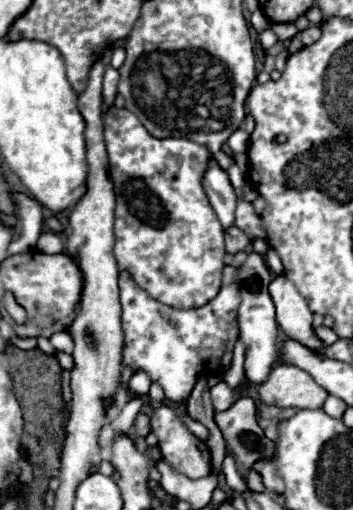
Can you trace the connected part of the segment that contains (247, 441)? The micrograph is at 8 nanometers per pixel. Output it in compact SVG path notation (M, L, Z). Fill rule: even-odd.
M248 398L248 402L236 402L230 410L226 412L216 412L216 424L220 426L224 440L228 444L230 454L234 456L234 460L240 464L240 468L244 470L244 480L246 486L252 492L264 492L264 484L262 484L262 476L256 472L254 464L258 460L272 460L276 456L276 444L264 434L262 426L258 424L258 408L256 402L252 398Z

